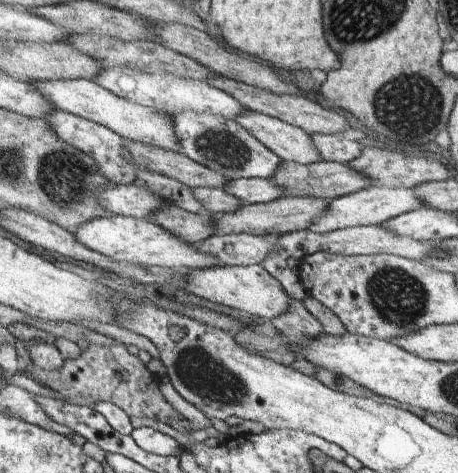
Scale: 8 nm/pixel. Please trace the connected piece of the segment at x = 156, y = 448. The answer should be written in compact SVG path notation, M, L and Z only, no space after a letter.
M151 427L134 429L130 437L140 449L149 454L171 457L179 456L185 451L176 439L163 435Z

